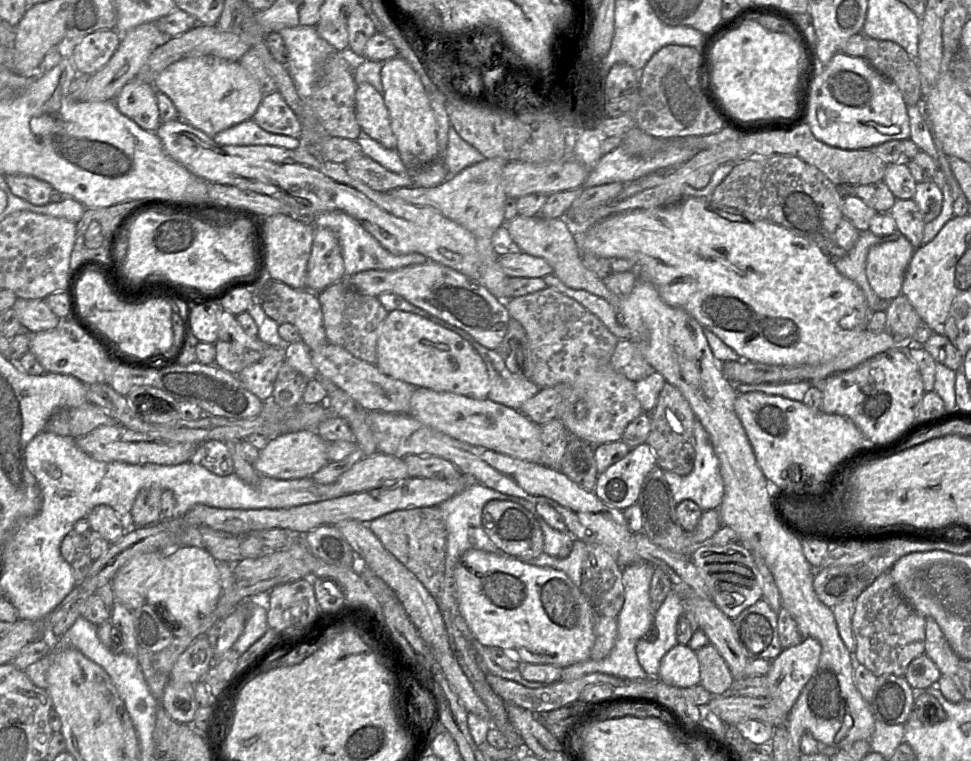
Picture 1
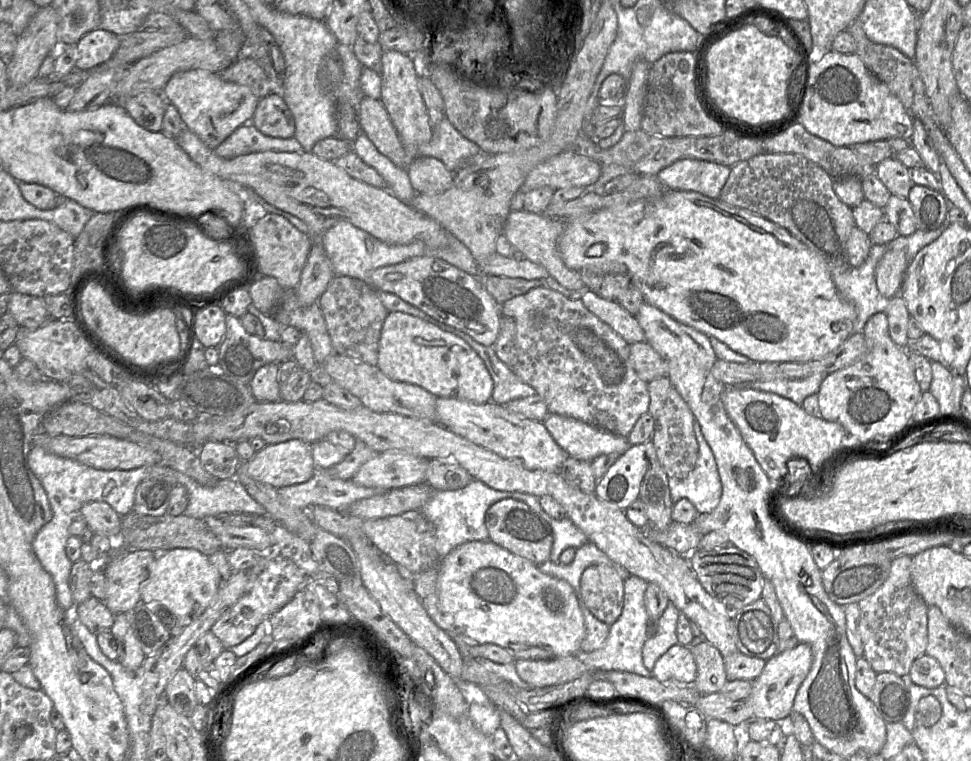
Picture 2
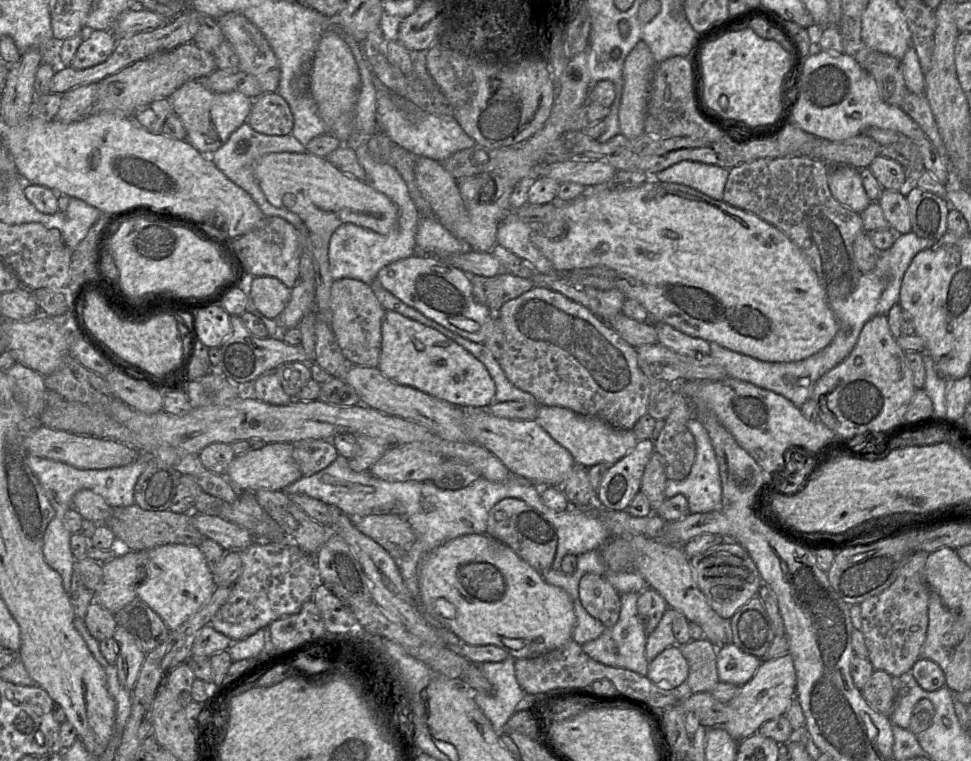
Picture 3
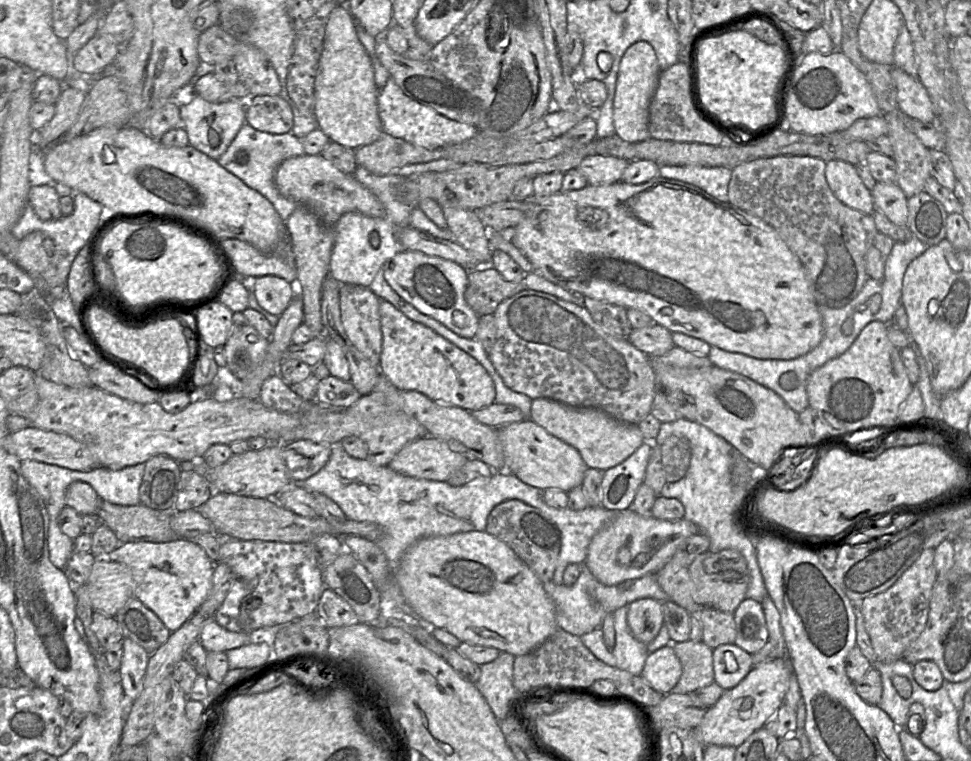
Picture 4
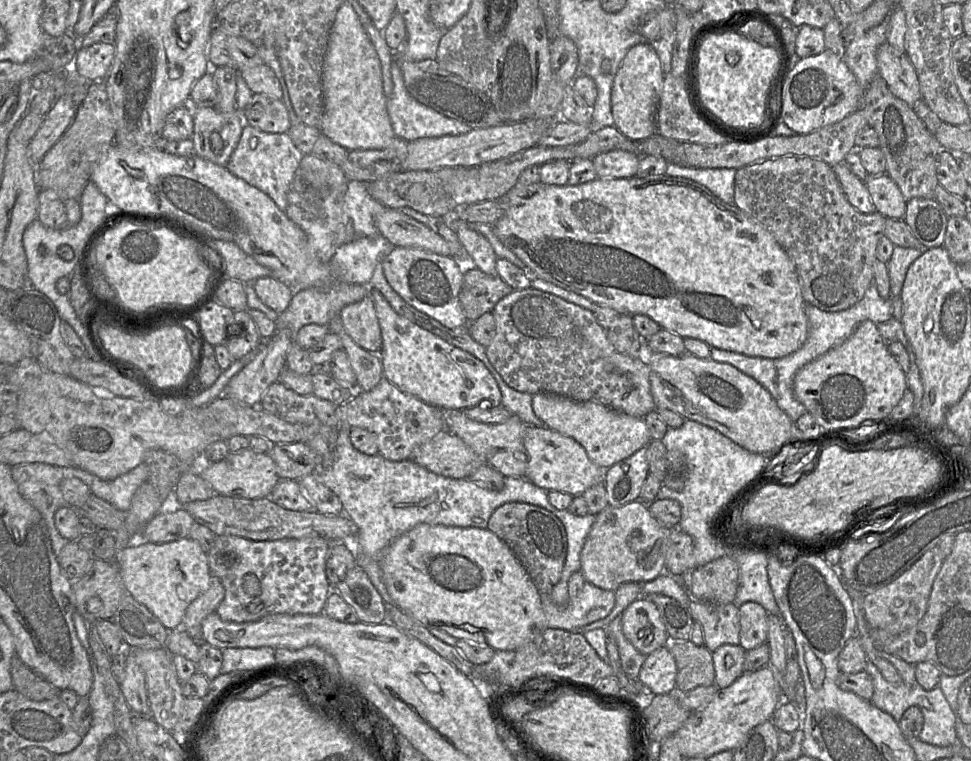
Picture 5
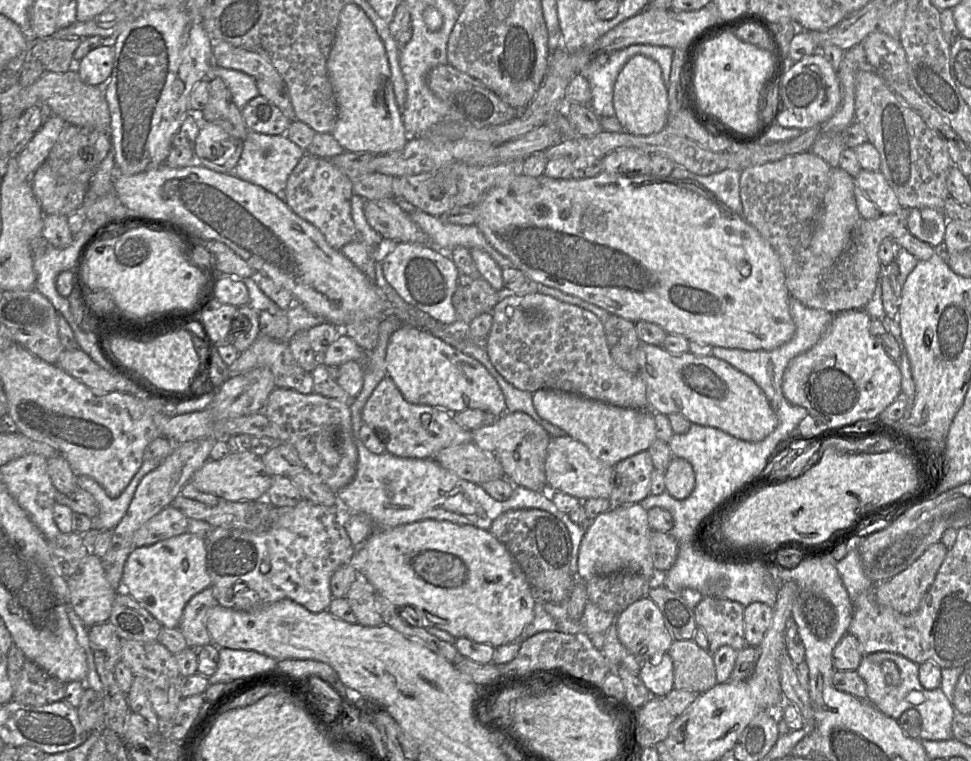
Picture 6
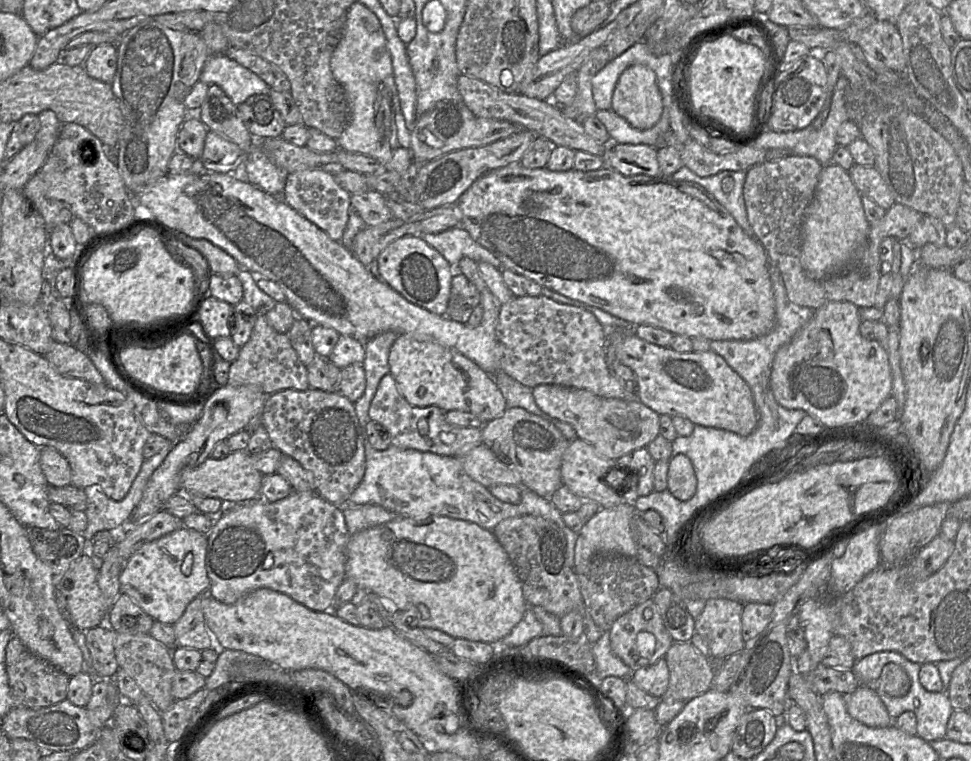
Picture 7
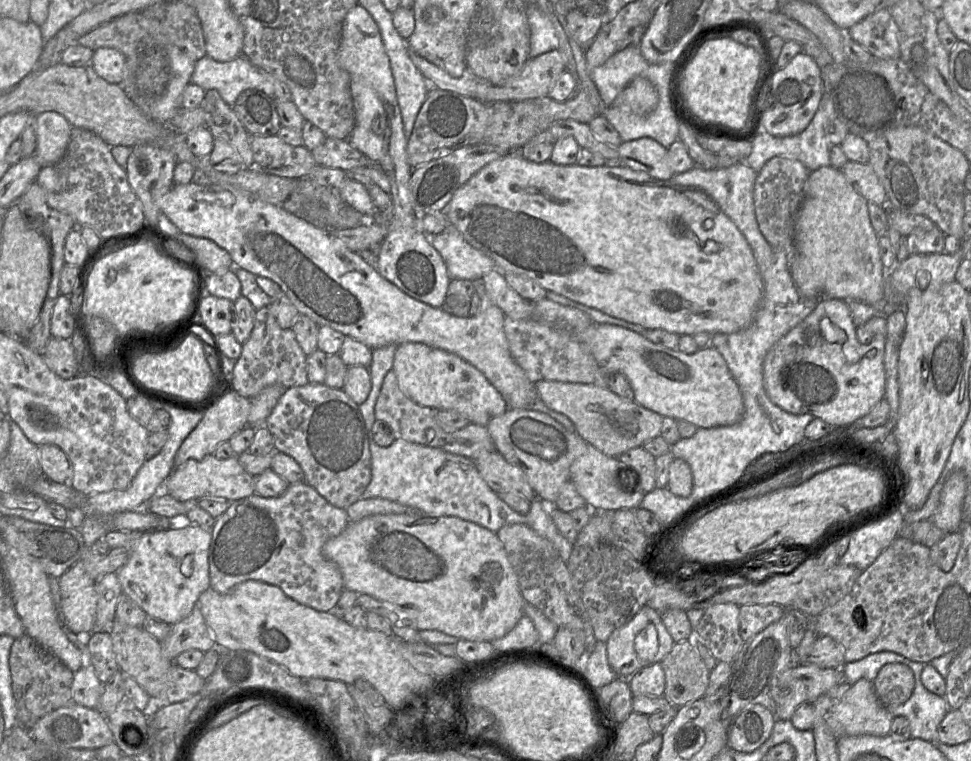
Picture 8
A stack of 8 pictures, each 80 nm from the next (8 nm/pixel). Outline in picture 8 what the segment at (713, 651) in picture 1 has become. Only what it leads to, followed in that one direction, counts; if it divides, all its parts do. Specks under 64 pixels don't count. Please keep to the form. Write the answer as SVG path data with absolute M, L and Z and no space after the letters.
M693 632L686 641L674 643L670 653L661 661L661 665L665 675L664 697L673 706L682 707L704 697L710 670L694 645Z

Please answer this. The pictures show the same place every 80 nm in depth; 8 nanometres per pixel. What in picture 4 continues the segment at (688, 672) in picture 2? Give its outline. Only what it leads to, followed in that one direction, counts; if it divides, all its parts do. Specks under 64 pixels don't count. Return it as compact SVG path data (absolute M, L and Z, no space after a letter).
M672 646L649 653L641 677L662 695L671 693L682 675L682 666Z

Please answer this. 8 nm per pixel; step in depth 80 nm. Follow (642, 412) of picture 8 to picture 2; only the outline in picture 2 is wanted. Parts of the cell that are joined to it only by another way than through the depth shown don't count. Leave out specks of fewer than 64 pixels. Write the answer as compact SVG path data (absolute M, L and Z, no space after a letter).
M549 413L542 422L555 443L575 459L591 462L602 454L622 455L630 446L627 437L570 417Z

